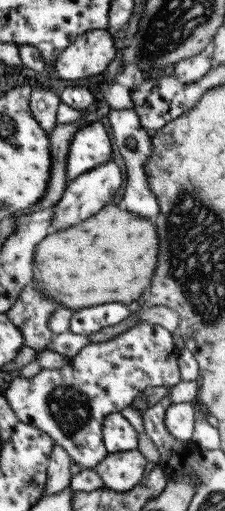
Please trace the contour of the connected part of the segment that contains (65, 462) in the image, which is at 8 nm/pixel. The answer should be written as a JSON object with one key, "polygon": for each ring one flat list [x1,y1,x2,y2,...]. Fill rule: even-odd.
{"polygon":[[53,442,46,466,46,482,43,495,50,495,63,490,70,483,72,460,67,452]]}

